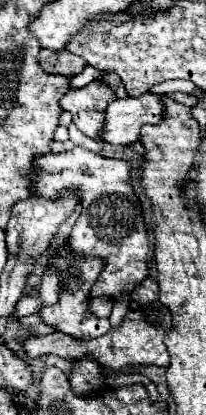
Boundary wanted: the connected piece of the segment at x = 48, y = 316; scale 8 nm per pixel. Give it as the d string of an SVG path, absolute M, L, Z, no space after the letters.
M64 240L56 252L48 258L48 268L54 270L62 280L70 280L68 284L62 282L60 286L60 296L58 296L58 302L54 306L40 306L38 310L38 316L42 318L42 322L46 326L52 326L56 332L62 332L62 334L68 334L76 340L92 340L92 338L98 338L102 334L106 334L111 329L108 318L96 318L90 308L88 308L88 302L90 302L90 288L92 288L92 282L98 278L98 274L102 272L104 268L104 260L102 258L94 258L94 256L72 256L70 254L70 244L68 240Z

